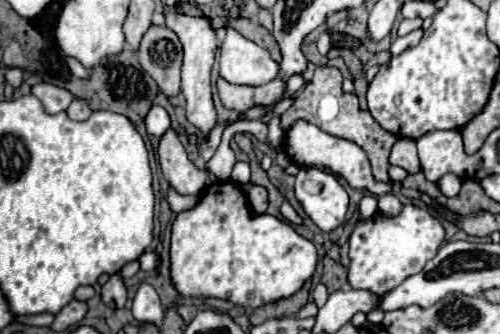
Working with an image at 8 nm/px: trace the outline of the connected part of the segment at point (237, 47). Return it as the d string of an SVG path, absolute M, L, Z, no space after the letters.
M232 28L226 30L226 40L220 48L220 76L224 80L232 84L262 86L278 76L280 64L272 60L266 48L254 44Z

